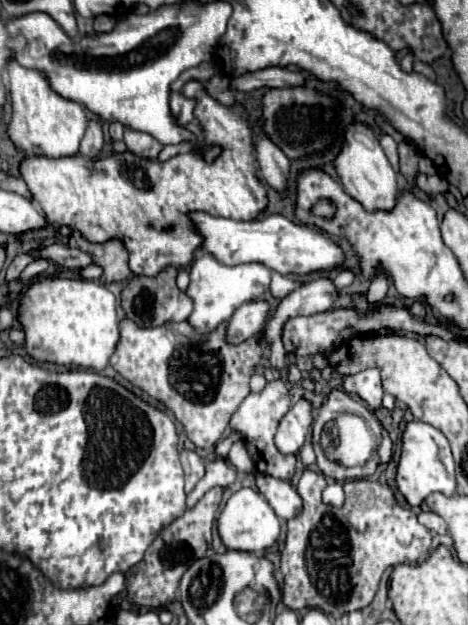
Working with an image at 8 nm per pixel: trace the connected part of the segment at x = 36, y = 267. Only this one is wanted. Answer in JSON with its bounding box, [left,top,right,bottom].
[19,260,47,284]

